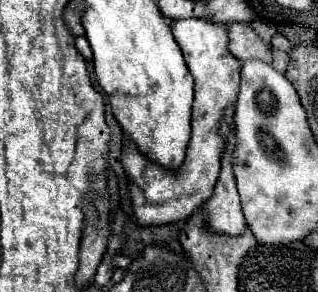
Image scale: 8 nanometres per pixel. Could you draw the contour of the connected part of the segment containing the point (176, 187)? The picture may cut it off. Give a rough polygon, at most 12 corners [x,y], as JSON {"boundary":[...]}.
{"boundary":[[172,23],[194,77],[176,171],[124,147],[140,227],[188,219],[212,195],[240,61],[226,25]]}

